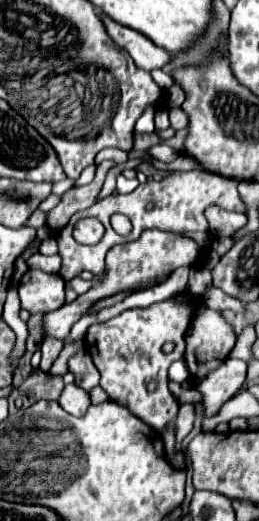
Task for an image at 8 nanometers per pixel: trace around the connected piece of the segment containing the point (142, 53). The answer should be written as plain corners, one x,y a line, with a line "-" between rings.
103,18
105,26
107,26
107,34
115,40
115,44
123,50
127,50
131,54
131,58
135,60
135,66
145,70
145,72
153,72
153,70
161,70
171,62
171,56
155,46
149,38
145,38
143,34
127,28
127,26
119,26
117,22
113,22
111,18

